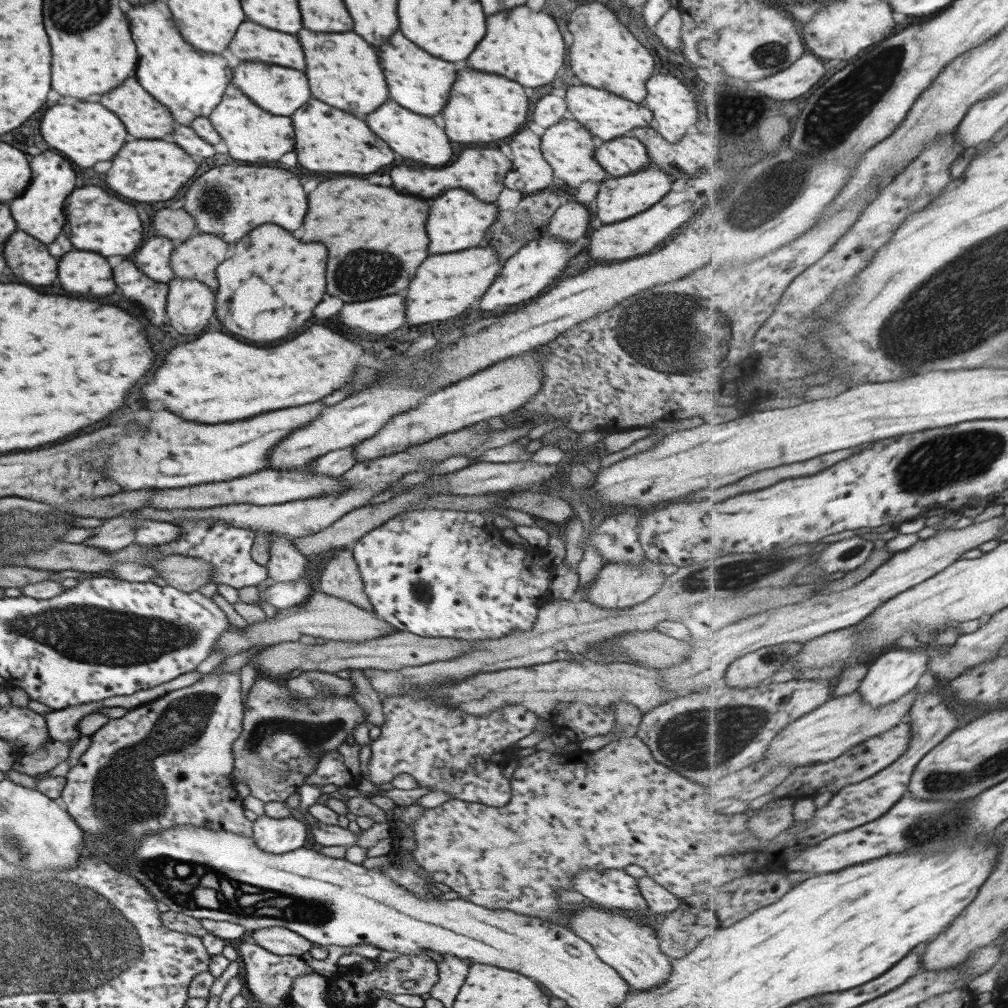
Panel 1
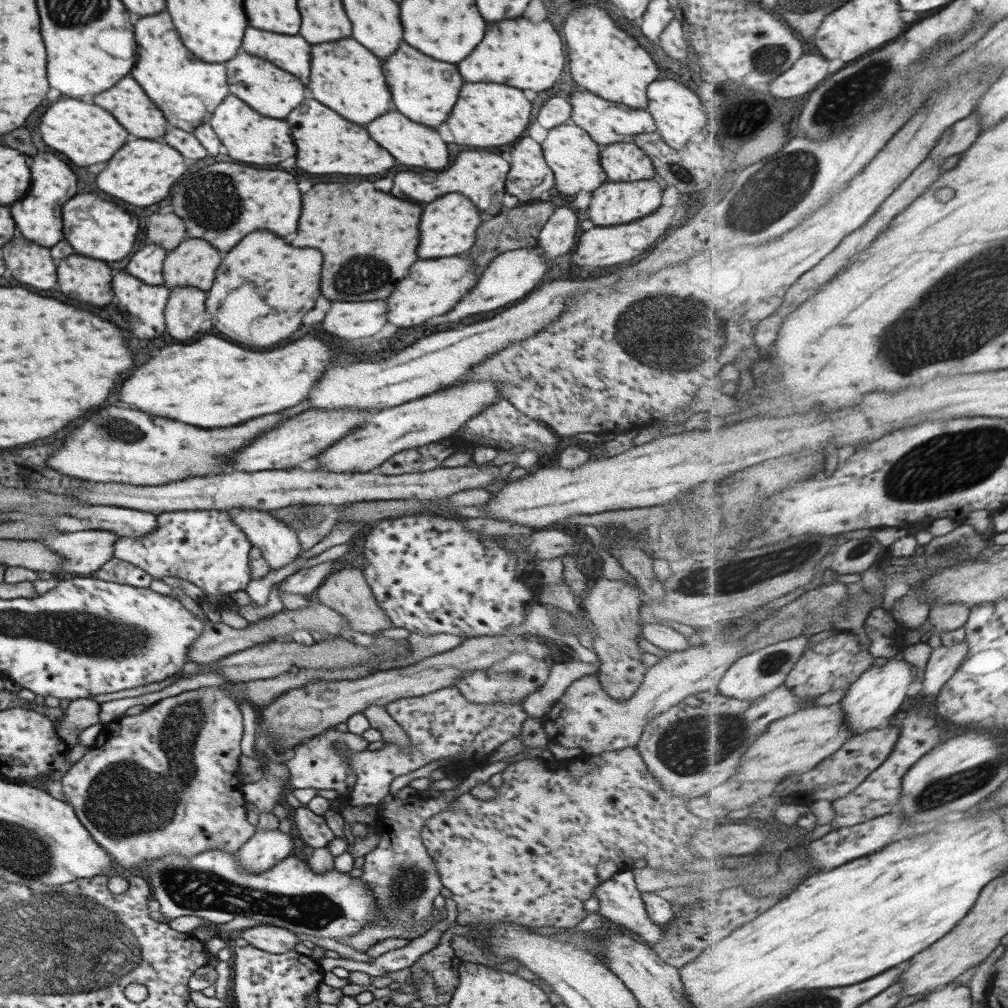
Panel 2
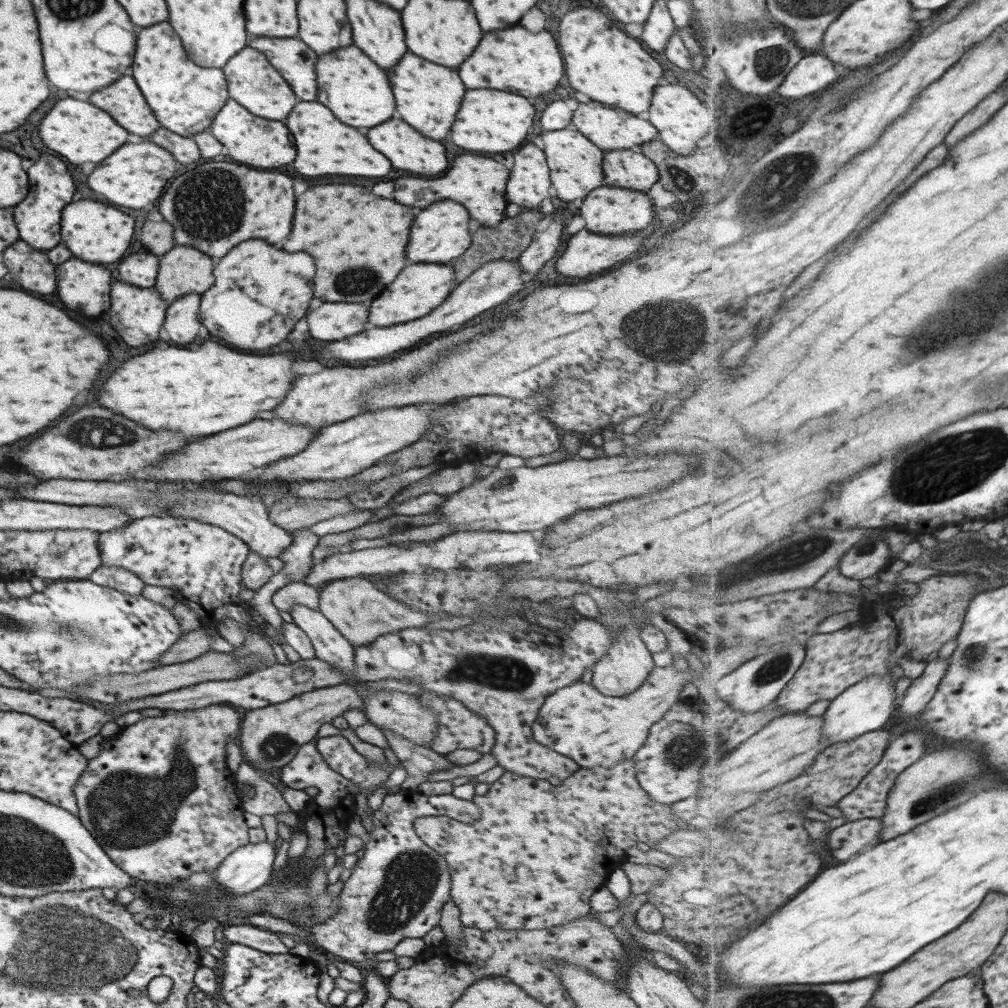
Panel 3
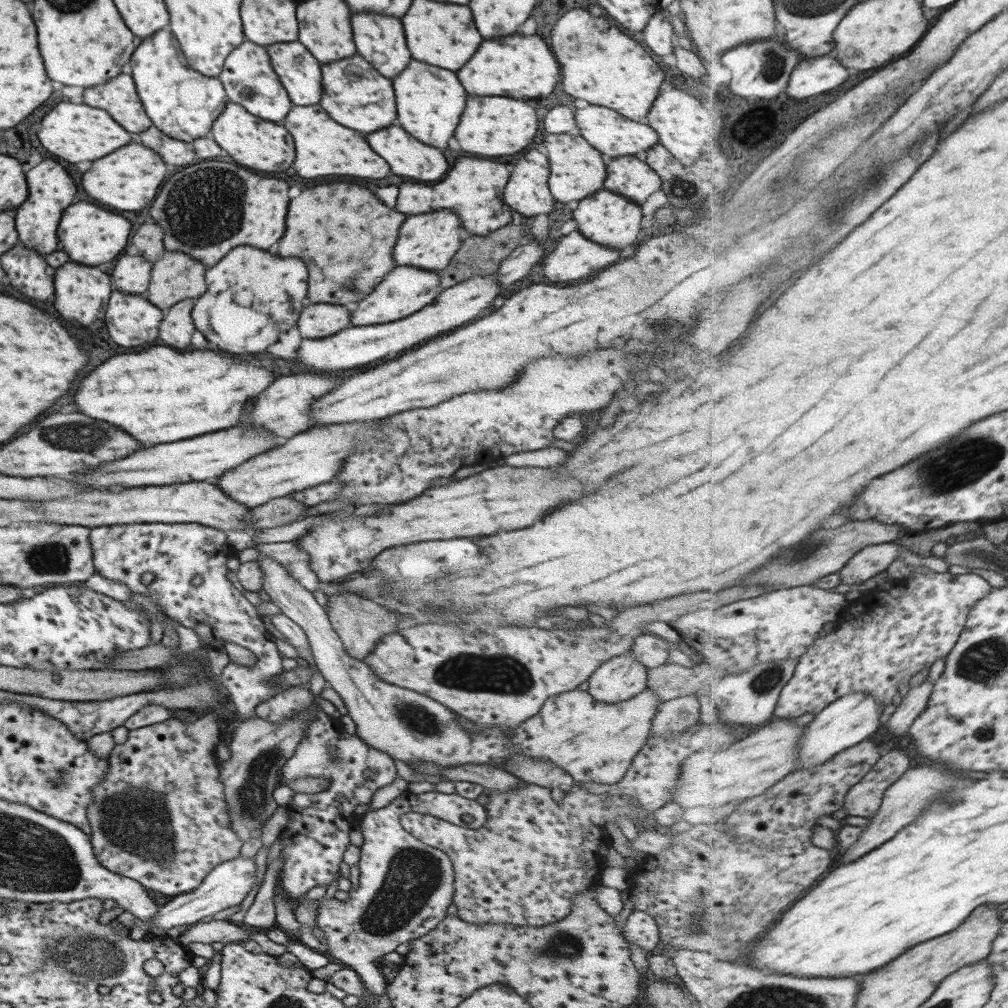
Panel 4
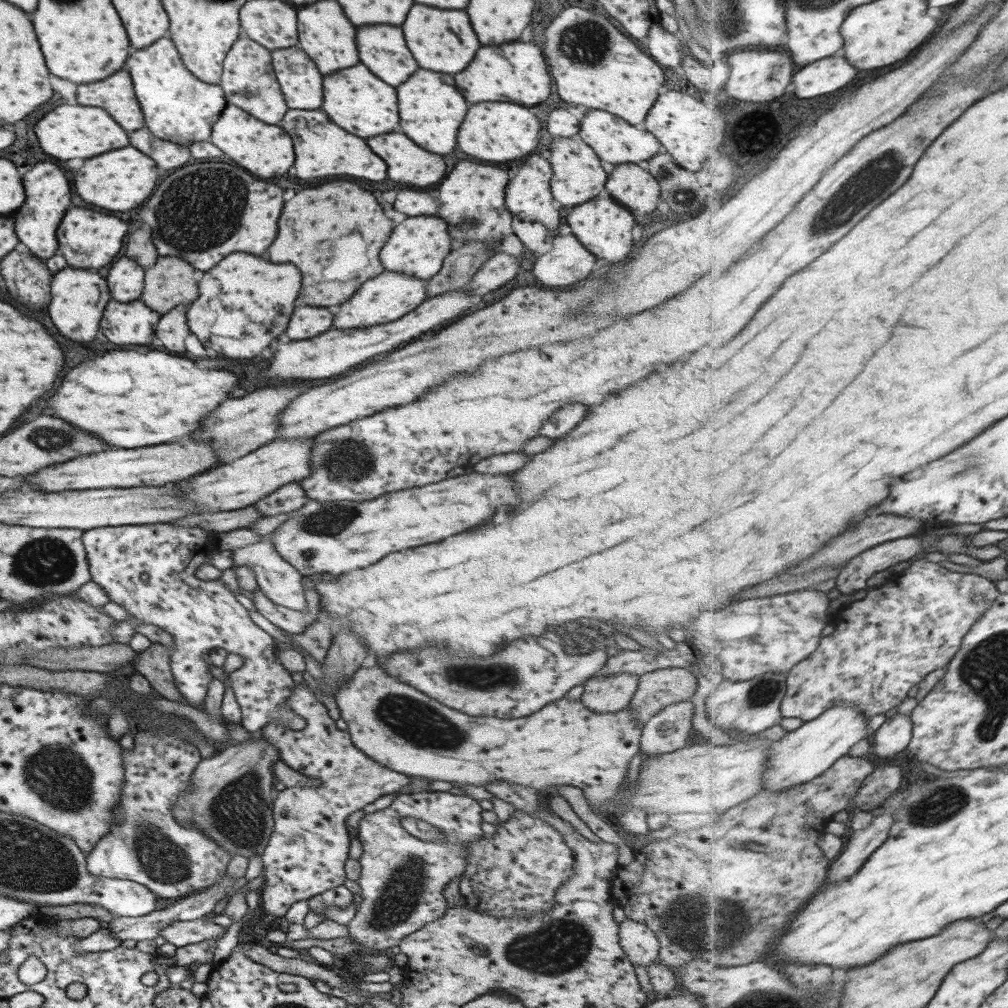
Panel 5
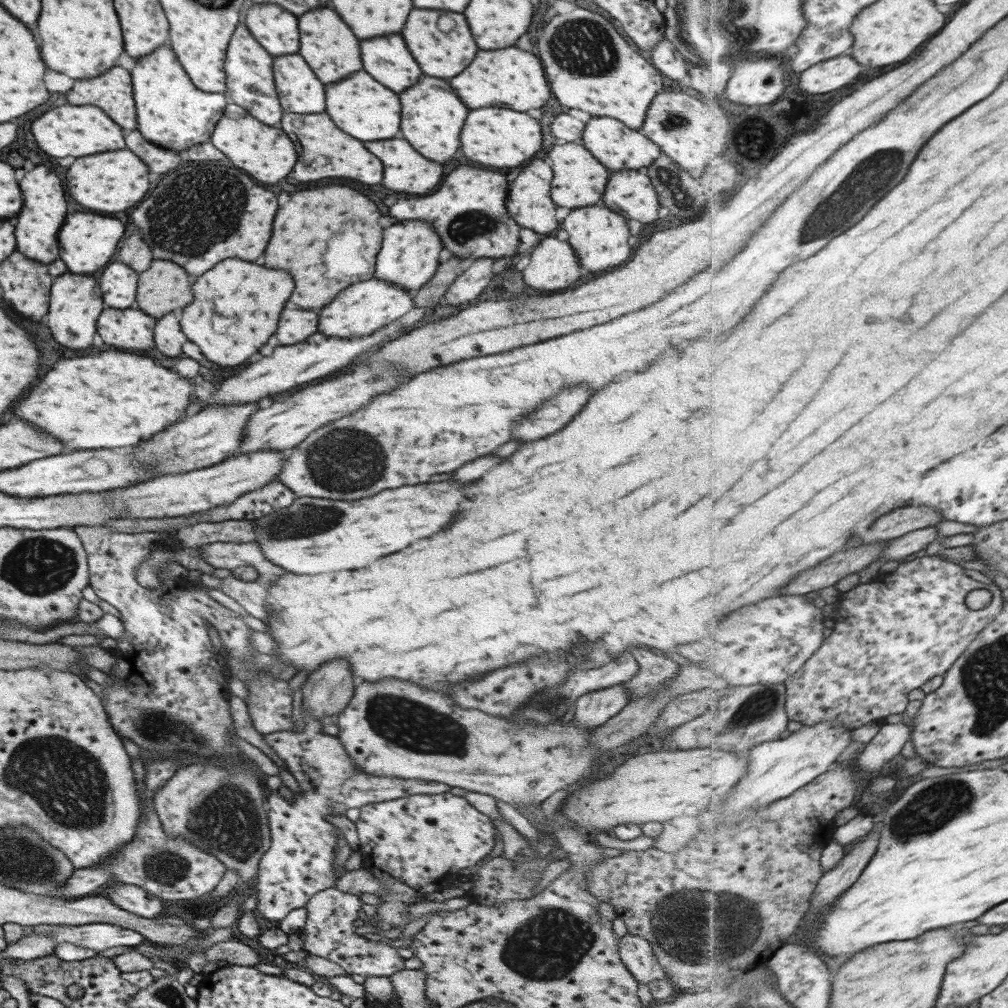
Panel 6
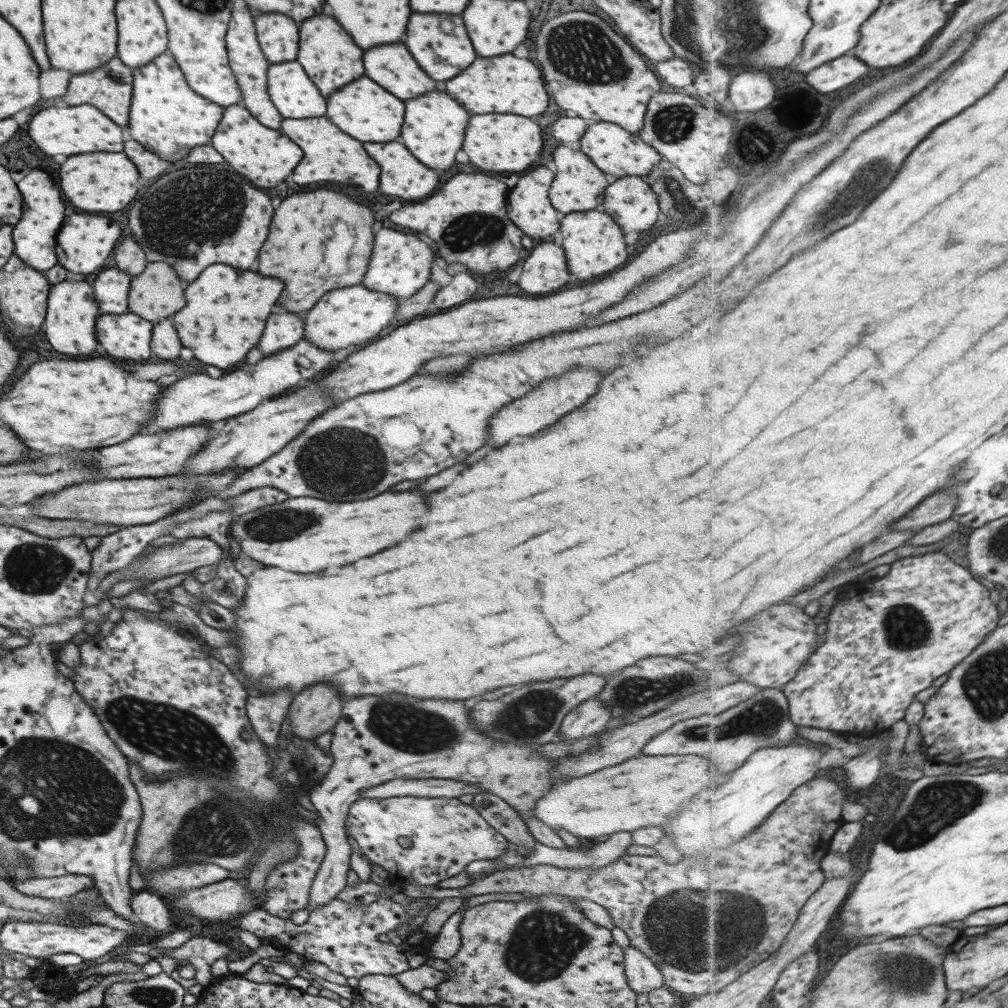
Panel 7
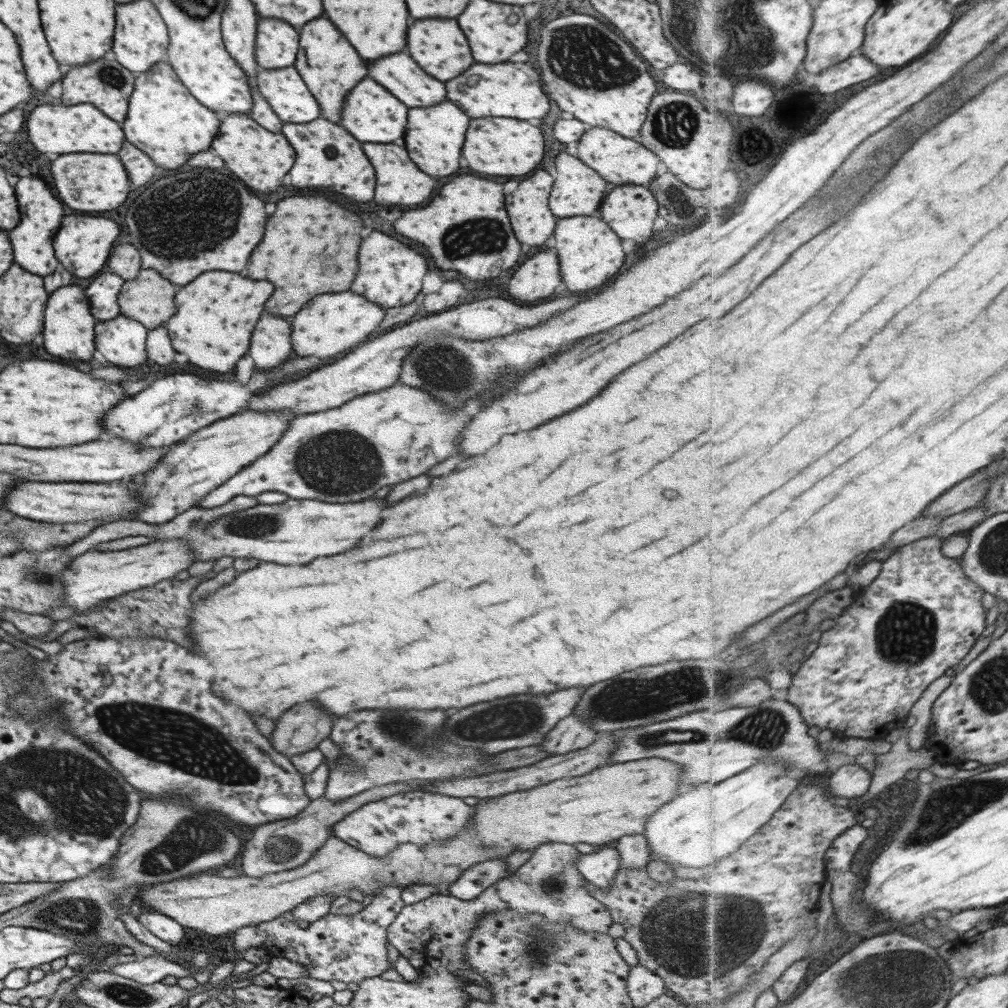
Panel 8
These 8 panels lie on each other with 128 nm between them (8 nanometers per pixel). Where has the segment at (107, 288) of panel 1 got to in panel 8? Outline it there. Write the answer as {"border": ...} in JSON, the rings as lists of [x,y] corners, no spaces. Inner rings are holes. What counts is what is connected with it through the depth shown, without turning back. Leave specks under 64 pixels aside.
{"border":[[[74,283],[61,285],[48,294],[43,313],[42,332],[43,348],[67,360],[89,360],[95,352],[94,326],[95,319],[89,310],[88,298],[84,290]]]}

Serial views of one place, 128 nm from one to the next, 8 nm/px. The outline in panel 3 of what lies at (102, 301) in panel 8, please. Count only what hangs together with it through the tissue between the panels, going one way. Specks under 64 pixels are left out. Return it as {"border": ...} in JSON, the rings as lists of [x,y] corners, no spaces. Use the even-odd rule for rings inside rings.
{"border":[[[139,252],[139,254],[131,254],[127,256],[119,266],[119,278],[127,284],[133,284],[139,288],[153,287],[155,284],[158,269],[158,257],[154,254]]]}

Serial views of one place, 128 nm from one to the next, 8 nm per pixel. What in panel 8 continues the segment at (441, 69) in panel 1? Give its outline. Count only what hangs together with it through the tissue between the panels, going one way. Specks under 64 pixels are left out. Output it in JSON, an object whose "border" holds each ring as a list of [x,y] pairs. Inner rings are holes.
{"border":[[[439,102],[427,108],[409,108],[407,110],[407,128],[405,128],[405,150],[413,164],[429,176],[449,176],[459,166],[461,142],[467,130],[467,116],[451,102]]]}

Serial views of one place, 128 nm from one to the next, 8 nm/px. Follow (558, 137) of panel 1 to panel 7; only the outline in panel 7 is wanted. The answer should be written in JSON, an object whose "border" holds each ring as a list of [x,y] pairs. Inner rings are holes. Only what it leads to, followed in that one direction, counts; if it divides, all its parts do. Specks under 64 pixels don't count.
{"border":[[[559,146],[553,150],[551,160],[555,166],[555,178],[549,188],[549,200],[557,212],[564,215],[569,212],[585,212],[601,204],[605,187],[608,185],[605,181],[605,173],[593,166],[593,162],[585,158],[583,152]]]}

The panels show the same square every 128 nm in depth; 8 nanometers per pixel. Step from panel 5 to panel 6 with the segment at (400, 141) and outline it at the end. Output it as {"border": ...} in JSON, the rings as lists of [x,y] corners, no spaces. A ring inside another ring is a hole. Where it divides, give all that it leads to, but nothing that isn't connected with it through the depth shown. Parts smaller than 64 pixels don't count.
{"border":[[[391,138],[391,140],[379,140],[379,142],[363,142],[363,146],[383,162],[385,188],[395,188],[395,192],[407,192],[407,194],[425,194],[433,190],[441,180],[441,166],[437,162],[431,162],[419,156],[405,140]]]}

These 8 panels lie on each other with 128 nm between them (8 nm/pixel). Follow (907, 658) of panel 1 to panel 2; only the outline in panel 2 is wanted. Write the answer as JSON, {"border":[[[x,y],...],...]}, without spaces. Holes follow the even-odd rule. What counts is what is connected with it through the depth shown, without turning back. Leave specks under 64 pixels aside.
{"border":[[[888,659],[884,665],[876,665],[863,673],[849,688],[841,700],[846,718],[846,724],[856,734],[872,731],[887,724],[895,712],[899,711],[901,704],[907,698],[909,686],[913,684],[913,664],[907,660]]]}

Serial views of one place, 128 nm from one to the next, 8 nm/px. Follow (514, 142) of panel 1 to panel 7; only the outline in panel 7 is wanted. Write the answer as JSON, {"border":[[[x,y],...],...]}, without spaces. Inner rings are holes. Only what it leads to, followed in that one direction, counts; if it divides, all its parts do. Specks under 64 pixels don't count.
{"border":[[[539,166],[531,172],[527,172],[525,176],[521,176],[517,180],[517,184],[507,194],[507,206],[505,208],[507,208],[508,219],[523,235],[527,235],[529,238],[545,238],[545,236],[551,236],[559,228],[557,211],[547,200],[547,190],[549,190],[551,180],[553,180],[553,174],[545,166]]]}

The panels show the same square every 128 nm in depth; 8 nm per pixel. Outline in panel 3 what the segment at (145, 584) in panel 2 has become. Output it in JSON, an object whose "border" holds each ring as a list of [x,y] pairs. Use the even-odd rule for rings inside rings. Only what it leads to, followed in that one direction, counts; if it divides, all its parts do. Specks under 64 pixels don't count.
{"border":[[[99,565],[89,574],[88,580],[97,586],[107,586],[127,595],[140,594],[144,587],[136,574],[119,566]]]}

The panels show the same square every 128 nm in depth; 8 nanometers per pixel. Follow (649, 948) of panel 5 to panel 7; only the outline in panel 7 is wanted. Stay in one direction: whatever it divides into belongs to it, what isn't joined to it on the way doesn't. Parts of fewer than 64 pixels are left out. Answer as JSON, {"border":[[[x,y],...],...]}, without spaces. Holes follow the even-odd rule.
{"border":[[[630,945],[622,952],[624,976],[635,994],[647,994],[654,988],[664,986],[662,974],[643,952]]]}

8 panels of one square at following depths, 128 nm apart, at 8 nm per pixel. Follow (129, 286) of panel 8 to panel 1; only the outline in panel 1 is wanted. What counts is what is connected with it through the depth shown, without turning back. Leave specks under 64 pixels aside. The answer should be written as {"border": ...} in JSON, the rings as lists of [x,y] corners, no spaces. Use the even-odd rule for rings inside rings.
{"border":[[[199,233],[187,238],[183,243],[177,243],[169,259],[169,264],[175,278],[198,280],[208,286],[212,291],[218,286],[215,278],[217,265],[223,262],[227,254],[229,244],[212,234]]]}

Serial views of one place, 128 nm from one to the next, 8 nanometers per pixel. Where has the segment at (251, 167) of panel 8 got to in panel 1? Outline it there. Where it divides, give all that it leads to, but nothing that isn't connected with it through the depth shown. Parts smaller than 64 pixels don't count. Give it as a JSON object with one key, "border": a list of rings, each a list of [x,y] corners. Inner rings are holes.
{"border":[[[229,82],[223,91],[219,104],[209,113],[208,119],[213,124],[215,132],[225,140],[225,144],[229,148],[227,152],[233,160],[251,162],[251,164],[253,162],[255,164],[257,162],[275,162],[285,152],[293,150],[291,120],[271,116],[253,103],[250,98],[247,98],[235,85]]]}

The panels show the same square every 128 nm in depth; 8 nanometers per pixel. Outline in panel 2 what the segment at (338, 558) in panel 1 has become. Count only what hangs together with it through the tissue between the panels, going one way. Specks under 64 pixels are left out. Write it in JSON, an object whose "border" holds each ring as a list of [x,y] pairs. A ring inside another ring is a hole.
{"border":[[[355,567],[341,568],[328,574],[329,576],[317,587],[313,599],[321,604],[332,608],[332,611],[339,613],[346,618],[349,629],[365,634],[371,634],[385,628],[393,627],[389,622],[387,615],[379,608],[371,589],[365,583],[365,577],[362,572]]]}

